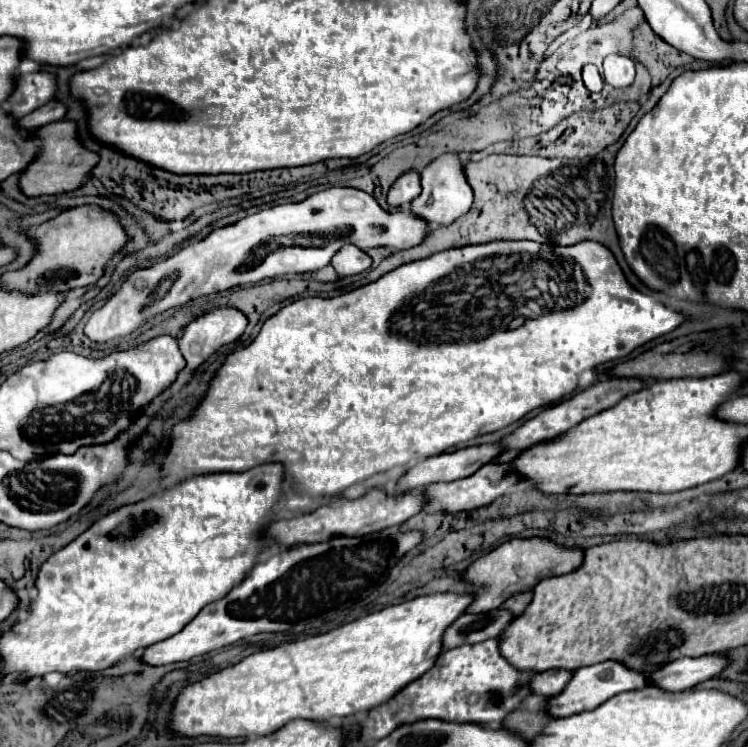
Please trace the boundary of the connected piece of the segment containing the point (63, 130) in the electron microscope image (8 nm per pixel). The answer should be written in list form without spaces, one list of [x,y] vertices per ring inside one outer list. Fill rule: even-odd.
[[[74,120],[52,122],[36,130],[34,136],[42,140],[42,150],[36,156],[36,160],[26,168],[26,172],[20,176],[20,188],[28,196],[72,192],[90,178],[90,170],[94,170],[98,154],[86,150],[86,146],[78,140],[78,128]]]

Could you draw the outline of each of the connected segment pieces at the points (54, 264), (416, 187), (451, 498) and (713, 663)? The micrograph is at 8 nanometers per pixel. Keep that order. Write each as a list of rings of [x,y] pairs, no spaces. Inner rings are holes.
[[[100,206],[70,208],[56,218],[30,228],[28,234],[38,242],[36,258],[26,268],[2,276],[8,290],[20,290],[24,294],[68,292],[76,286],[96,284],[102,278],[108,260],[130,242],[130,236],[116,214]]]
[[[408,172],[398,182],[394,182],[388,190],[388,204],[392,208],[406,208],[414,198],[420,194],[420,174],[418,172]]]
[[[486,464],[482,466],[476,474],[468,476],[468,478],[460,478],[454,482],[446,482],[446,484],[430,484],[426,486],[426,494],[428,494],[428,502],[442,502],[444,510],[448,512],[460,512],[460,510],[474,510],[480,506],[486,506],[490,502],[494,502],[498,496],[504,496],[506,490],[510,490],[512,486],[524,482],[526,478],[516,472],[516,468],[512,464]]]
[[[724,654],[680,658],[676,662],[670,662],[670,666],[664,666],[662,670],[652,672],[650,684],[662,690],[672,690],[672,692],[688,690],[698,686],[700,682],[720,676],[726,670],[726,666],[730,666],[730,660]]]

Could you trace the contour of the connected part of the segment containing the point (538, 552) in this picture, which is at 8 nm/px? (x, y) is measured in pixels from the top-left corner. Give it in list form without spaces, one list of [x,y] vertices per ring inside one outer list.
[[[512,538],[498,548],[494,548],[490,554],[478,558],[470,568],[464,572],[466,584],[470,584],[470,590],[478,592],[478,598],[472,602],[468,612],[480,614],[498,608],[504,600],[508,600],[514,594],[530,592],[534,586],[550,576],[560,576],[566,572],[574,572],[584,562],[584,550],[582,548],[564,548],[554,544],[548,538]]]

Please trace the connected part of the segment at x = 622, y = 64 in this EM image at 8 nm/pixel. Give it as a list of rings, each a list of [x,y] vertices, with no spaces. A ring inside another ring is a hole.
[[[610,54],[604,58],[604,82],[614,88],[626,88],[634,82],[634,62],[626,56]]]

